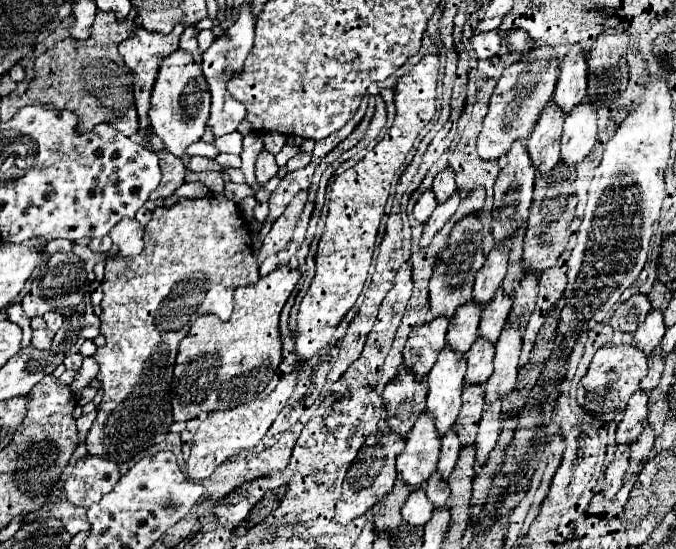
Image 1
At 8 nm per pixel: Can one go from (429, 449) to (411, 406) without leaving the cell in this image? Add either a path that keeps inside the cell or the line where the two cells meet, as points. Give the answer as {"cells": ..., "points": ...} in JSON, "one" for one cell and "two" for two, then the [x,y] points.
{"cells":"two","points":[[406,437],[406,435],[411,431],[411,428],[413,428],[413,426],[415,425],[417,418],[419,418],[419,416],[424,411],[426,411]]}

